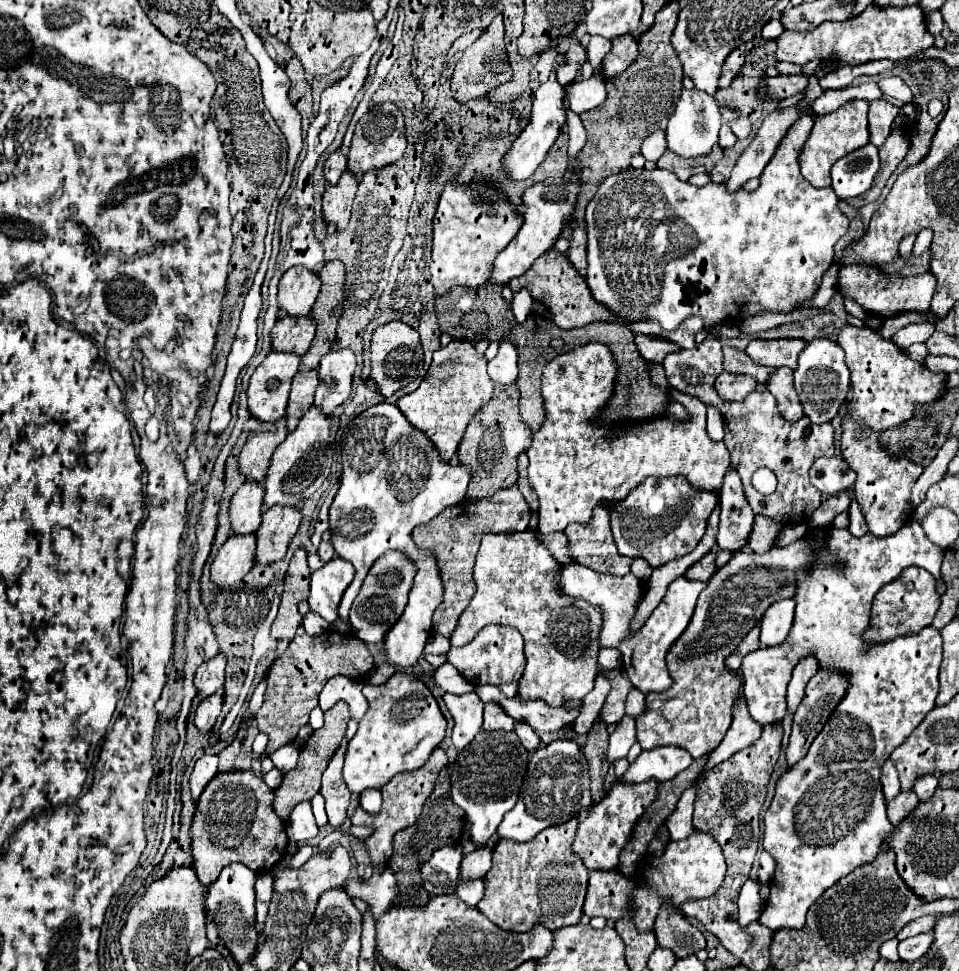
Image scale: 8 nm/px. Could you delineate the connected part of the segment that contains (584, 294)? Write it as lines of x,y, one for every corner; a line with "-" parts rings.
547,251
545,255
541,255
535,261
535,265
523,277
511,279
509,287
513,293
521,287
527,287
533,293
533,299
543,303
553,313
553,323
561,329
583,327
591,321
611,321
611,323
621,325
621,321
613,321
613,317
609,317
609,313
605,313
605,309
601,309
597,303
593,303
593,299
589,297
589,287
585,285
585,279
573,269
573,265
567,261
567,257
563,253

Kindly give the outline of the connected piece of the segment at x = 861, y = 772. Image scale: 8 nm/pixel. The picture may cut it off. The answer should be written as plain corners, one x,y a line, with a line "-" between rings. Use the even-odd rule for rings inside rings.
909,521
909,525
903,525
897,533
893,535
887,535
887,537
875,537
871,533
867,533
865,537
853,537
849,533
848,529
833,529
828,531
827,538
829,543
825,549
821,549
819,557
817,557
818,568
811,569
809,571
797,571
797,609
795,609
795,623
793,623
793,629
791,633
787,635
787,639
777,645
777,647
759,647
755,651
751,651
749,655
745,655
741,665
741,672
744,679
744,694
747,695
748,711
755,719
759,721
761,725
767,725
767,723
779,723
783,717
785,717
785,691
787,691
787,685
789,685
789,677
795,669
795,665
803,659
803,657
809,657
813,655
819,663
819,667
829,667
829,669
835,669
837,673
841,673
843,677
847,677
847,689
845,689
845,697
839,701
839,705
835,707
833,715
829,717
829,721
825,723
823,731
818,734
813,743
811,744
807,755
801,759
795,767
789,768
779,781
777,781
777,789
775,789
775,797
773,797
773,803
771,807
767,809
765,813
765,835
763,835
763,849
775,859
777,867
775,867
775,875
771,879
771,895
765,903
765,909
759,917
759,921
769,927
771,931
779,931
779,929
801,929
805,925
805,915
809,911
809,907
813,905
813,901
819,899
819,895
833,887
841,877
849,875
853,869
857,869
859,865
863,863
869,863
873,861
885,843
889,843
891,835
893,835
893,825
887,817
887,805
885,805
885,797
883,797
883,789
881,789
881,783
879,783
879,773
881,773
881,767
883,763
889,759
889,755
911,735
911,731
923,721
923,717
935,707
935,697
937,697
937,691
939,691
939,681
937,681
937,675
939,675
939,665
941,665
941,635
937,629
933,627
925,627
921,629
919,633
911,633
911,635
903,635
903,637
895,637
887,643
867,643
863,639
863,633
871,627
871,603
873,603
873,597
875,593
891,583
893,579
897,579
901,575
901,571
905,567
911,567
911,565
917,565
917,567
935,567
935,577
939,579
939,567
941,567
941,561
943,561
943,551
937,549
937,545
933,545
925,533
923,533
923,527
917,523
917,521
-
835,563
841,563
841,567
837,569

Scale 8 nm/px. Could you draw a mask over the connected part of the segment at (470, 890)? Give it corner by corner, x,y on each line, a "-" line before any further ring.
477,879
477,881
465,881
465,883
459,883
457,887
457,897
461,901
465,901
467,905
477,905
481,901
485,891
485,885
483,879

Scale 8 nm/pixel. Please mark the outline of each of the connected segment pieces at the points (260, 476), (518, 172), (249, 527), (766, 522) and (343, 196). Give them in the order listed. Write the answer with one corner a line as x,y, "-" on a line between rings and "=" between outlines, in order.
285,419
275,421
273,425
259,425
253,433
249,433
239,453
239,473
245,477
245,481
261,483
265,479
269,459
285,437
=
557,57
555,65
553,65
553,73
549,75
547,83
543,83
537,93
535,93
535,101
533,101
533,109
531,109
531,117
529,117
529,125
521,131
521,135
513,141
511,149
503,155
503,169
507,173
509,179
513,181
521,181
527,179
535,173
535,169
541,165
541,161
545,159
549,147
555,143
561,125
565,123
565,109
563,109
563,87
555,81
555,69
557,65
561,65
561,57
=
241,485
241,489
231,497
229,521
235,535
251,535
261,523
263,509
263,489
261,485
=
755,515
755,523
753,529
747,537
747,547
753,549
755,553
765,553
773,547
773,539
777,537
781,525
777,521
771,521
769,517
761,517
=
345,171
337,185
327,187
323,193
323,221
327,225
335,225
337,229
345,229
351,217
351,205
357,191
357,179
349,171

